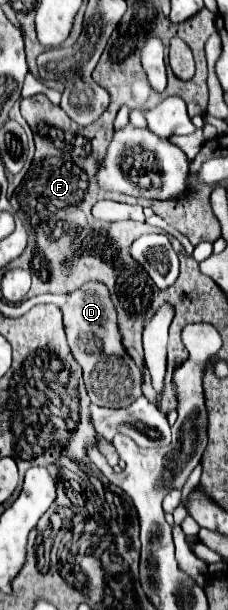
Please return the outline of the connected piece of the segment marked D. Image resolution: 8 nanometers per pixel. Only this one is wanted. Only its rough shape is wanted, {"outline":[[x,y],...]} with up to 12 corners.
{"outline":[[102,282],[46,294],[64,314],[88,396],[128,408],[142,370]]}

